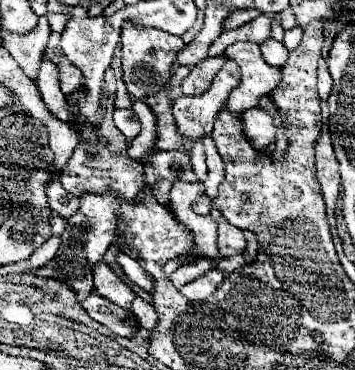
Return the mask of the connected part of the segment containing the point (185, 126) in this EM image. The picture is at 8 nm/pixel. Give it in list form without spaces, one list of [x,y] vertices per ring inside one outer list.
[[[228,60],[206,92],[196,96],[182,94],[173,104],[173,114],[180,134],[196,140],[210,134],[218,112],[226,106],[230,92],[238,84],[240,70],[236,70],[234,60]]]

